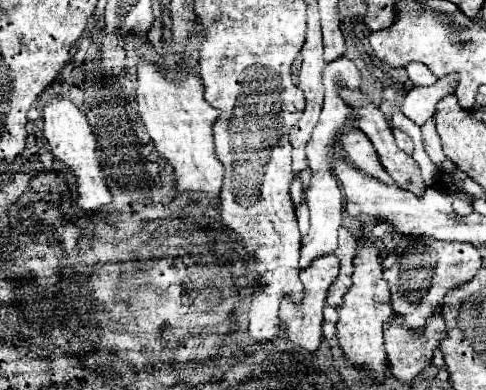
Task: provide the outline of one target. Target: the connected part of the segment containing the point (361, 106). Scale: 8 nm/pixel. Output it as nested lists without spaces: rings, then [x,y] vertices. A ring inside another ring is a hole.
[[[342,84],[342,86],[340,86],[340,96],[342,96],[344,102],[348,102],[348,104],[352,106],[352,116],[354,116],[354,120],[356,120],[356,126],[370,138],[370,142],[372,142],[372,146],[374,146],[374,150],[376,150],[376,154],[378,154],[384,170],[386,170],[388,176],[394,180],[394,184],[396,184],[398,188],[402,188],[402,190],[408,190],[408,192],[412,192],[412,194],[416,194],[416,196],[422,196],[424,190],[426,190],[426,182],[424,182],[422,176],[420,176],[420,168],[418,168],[418,164],[412,160],[412,156],[404,154],[404,152],[396,146],[396,142],[394,142],[394,138],[392,138],[392,130],[390,130],[390,126],[388,126],[382,110],[380,110],[378,106],[374,106],[372,100],[368,100],[368,96],[366,96],[362,90],[350,90],[350,88],[346,88],[346,86]]]

